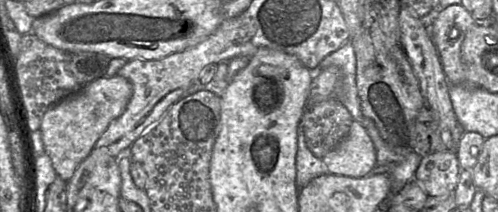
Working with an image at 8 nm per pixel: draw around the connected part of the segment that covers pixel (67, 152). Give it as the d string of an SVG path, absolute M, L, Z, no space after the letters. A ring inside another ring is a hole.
M118 75L103 76L84 85L44 114L39 128L44 151L50 157L55 171L64 181L68 182L71 179L76 168L95 148L96 142L109 124L123 114L132 92L132 84L126 78Z

